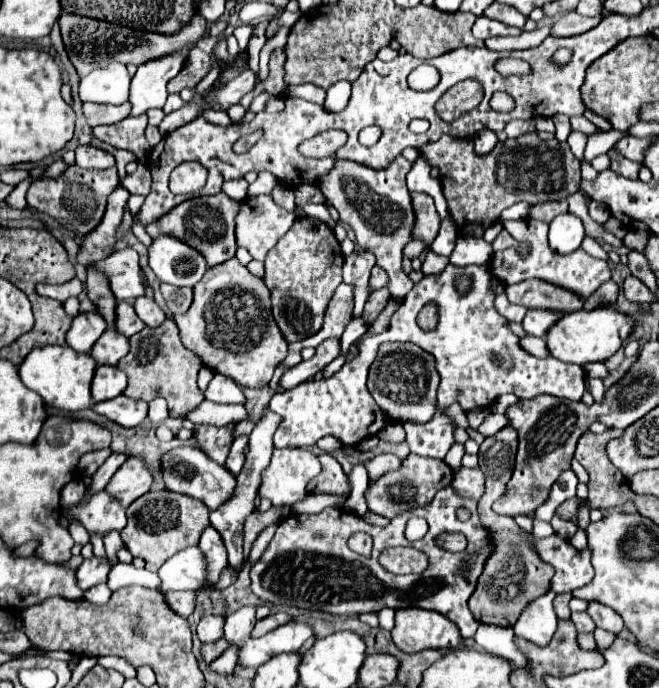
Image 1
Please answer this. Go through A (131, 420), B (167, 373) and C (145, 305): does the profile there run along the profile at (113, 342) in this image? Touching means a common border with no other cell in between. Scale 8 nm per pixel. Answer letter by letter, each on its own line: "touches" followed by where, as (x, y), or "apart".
A: apart
B: touches (127, 351)
C: apart

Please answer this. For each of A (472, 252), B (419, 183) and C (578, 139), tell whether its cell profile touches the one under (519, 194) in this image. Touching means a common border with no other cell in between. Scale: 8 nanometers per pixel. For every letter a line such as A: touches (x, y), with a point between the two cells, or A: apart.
A: touches (470, 235)
B: touches (443, 196)
C: touches (572, 152)

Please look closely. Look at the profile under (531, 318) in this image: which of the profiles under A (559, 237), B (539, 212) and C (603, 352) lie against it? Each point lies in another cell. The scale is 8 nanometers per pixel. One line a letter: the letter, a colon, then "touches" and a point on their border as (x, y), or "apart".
A: apart
B: apart
C: touches (552, 324)

